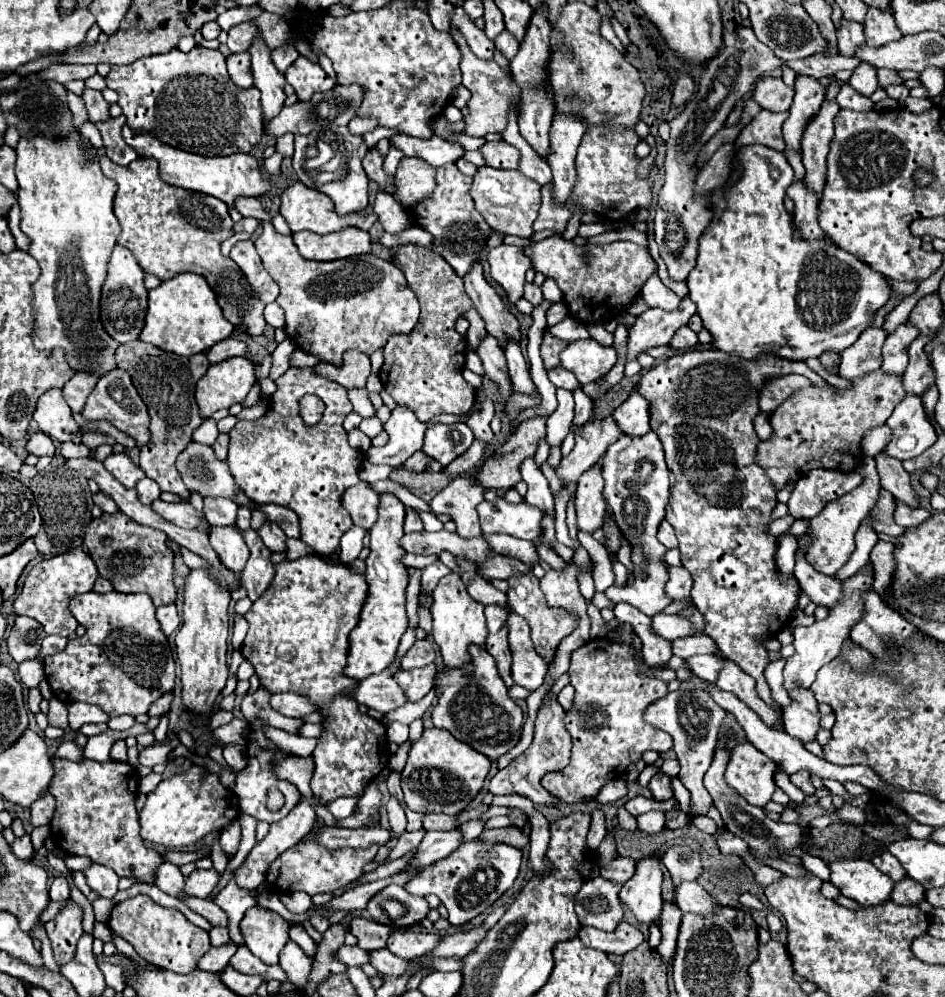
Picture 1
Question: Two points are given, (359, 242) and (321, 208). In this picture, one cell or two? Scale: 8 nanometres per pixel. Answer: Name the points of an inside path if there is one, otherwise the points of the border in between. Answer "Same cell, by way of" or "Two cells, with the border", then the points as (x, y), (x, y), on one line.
Two cells, with the border (292, 233), (311, 231), (311, 233), (317, 233), (317, 235), (321, 236), (336, 233), (347, 227), (358, 227), (363, 229), (363, 231), (368, 231)

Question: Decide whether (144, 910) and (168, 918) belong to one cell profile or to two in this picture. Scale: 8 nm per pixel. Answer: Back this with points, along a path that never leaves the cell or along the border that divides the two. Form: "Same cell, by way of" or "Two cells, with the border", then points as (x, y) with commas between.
Same cell, by way of (156, 914)

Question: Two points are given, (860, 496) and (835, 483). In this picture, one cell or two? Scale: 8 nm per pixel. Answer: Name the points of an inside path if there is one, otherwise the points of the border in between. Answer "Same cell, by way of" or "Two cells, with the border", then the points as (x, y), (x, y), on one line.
Two cells, with the border (809, 519), (819, 514), (827, 503), (839, 499), (839, 497), (850, 493), (855, 487), (861, 485), (864, 477), (858, 470)

